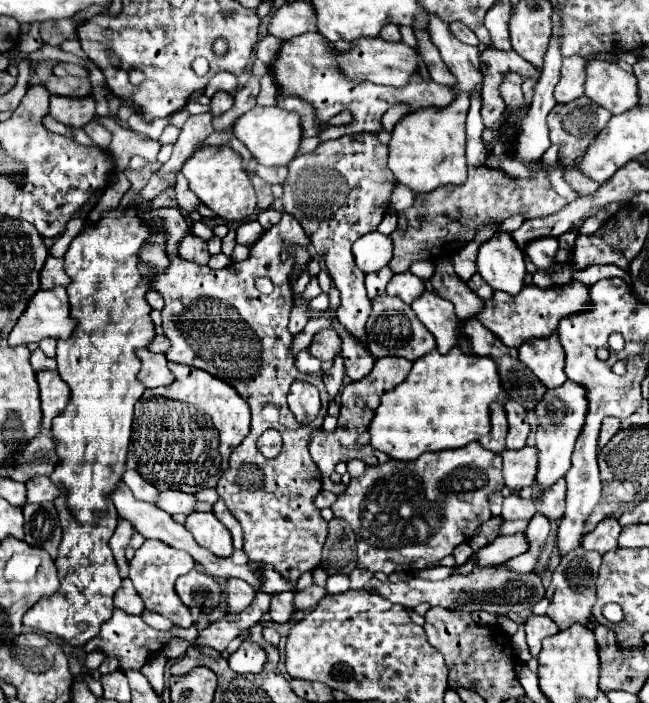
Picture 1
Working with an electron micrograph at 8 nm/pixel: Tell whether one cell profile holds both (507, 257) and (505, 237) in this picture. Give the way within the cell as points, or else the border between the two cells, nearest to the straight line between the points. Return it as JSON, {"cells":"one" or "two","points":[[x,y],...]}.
{"cells":"one","points":[[505,247]]}

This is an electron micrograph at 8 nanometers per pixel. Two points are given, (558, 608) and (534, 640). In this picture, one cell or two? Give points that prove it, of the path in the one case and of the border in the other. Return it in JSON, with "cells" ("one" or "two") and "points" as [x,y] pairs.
{"cells":"two","points":[[546,615],[549,616],[549,618],[551,618],[551,620],[553,620],[555,624],[557,624],[560,630]]}

